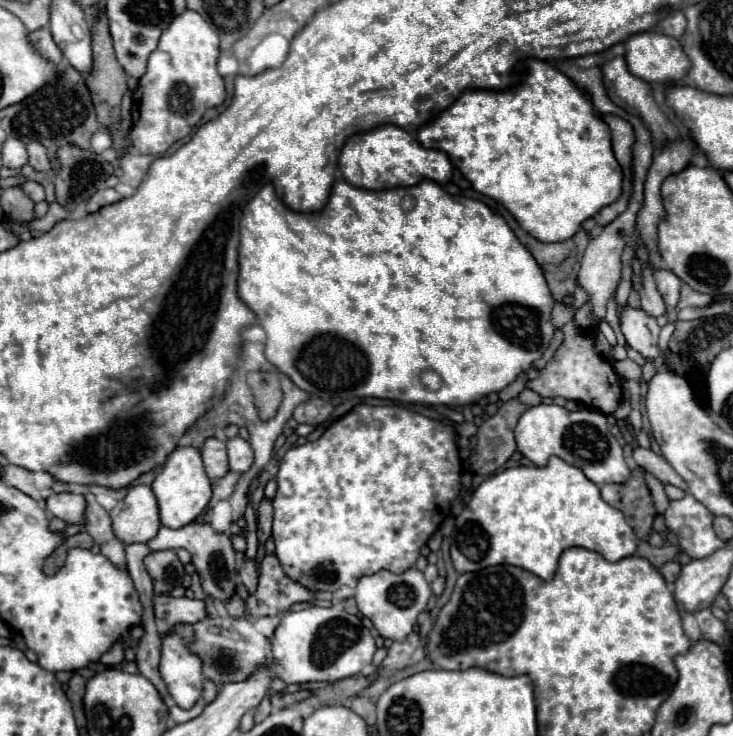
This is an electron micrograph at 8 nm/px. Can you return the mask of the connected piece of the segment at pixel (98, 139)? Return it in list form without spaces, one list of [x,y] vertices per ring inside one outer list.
[[[100,130],[98,134],[94,134],[94,138],[92,138],[92,150],[94,152],[104,152],[104,150],[108,150],[108,148],[112,148],[112,138],[110,138],[110,134],[108,134],[108,130]]]

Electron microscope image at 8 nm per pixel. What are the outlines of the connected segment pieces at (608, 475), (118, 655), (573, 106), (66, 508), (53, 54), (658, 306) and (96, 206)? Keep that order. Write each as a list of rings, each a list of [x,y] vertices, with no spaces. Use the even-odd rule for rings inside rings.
[[[538,404],[526,410],[514,428],[518,450],[532,460],[536,466],[546,466],[550,456],[558,456],[564,462],[580,468],[594,484],[602,486],[608,482],[622,484],[630,476],[622,446],[612,436],[606,424],[606,416],[592,408],[570,412],[558,404]]]
[[[122,642],[120,644],[114,644],[110,651],[106,652],[102,656],[102,664],[110,667],[115,667],[124,659],[125,647]]]
[[[528,60],[526,66],[528,66],[528,70],[524,70],[524,78],[508,90],[466,90],[448,110],[444,110],[438,118],[434,118],[434,122],[426,124],[418,132],[418,140],[424,148],[434,148],[434,150],[444,152],[450,158],[450,162],[472,184],[472,188],[476,192],[480,192],[484,196],[490,196],[490,198],[498,200],[502,206],[506,206],[512,212],[512,216],[518,220],[518,224],[528,234],[532,234],[540,242],[564,242],[566,238],[572,238],[582,228],[582,222],[586,222],[588,218],[594,218],[604,206],[610,206],[612,202],[616,202],[620,198],[620,194],[622,194],[622,168],[620,168],[618,160],[614,158],[614,152],[610,150],[610,128],[594,112],[590,96],[584,90],[580,90],[566,74],[558,72],[548,62]]]
[[[54,494],[46,500],[46,510],[66,524],[86,524],[86,498],[82,494]]]
[[[48,28],[34,30],[34,32],[30,32],[28,38],[30,38],[30,42],[34,44],[34,48],[36,48],[44,58],[48,58],[48,60],[54,62],[54,64],[60,64],[60,60],[62,60],[62,52],[60,52],[60,48],[54,44],[52,34],[50,34]]]
[[[646,268],[644,274],[642,274],[642,278],[644,278],[644,286],[642,286],[644,290],[640,292],[640,304],[642,304],[642,310],[644,310],[648,316],[652,316],[652,318],[658,318],[658,316],[666,314],[666,306],[664,306],[662,296],[660,296],[658,290],[656,290],[652,270]]]
[[[104,188],[104,190],[98,190],[98,194],[94,194],[94,198],[90,198],[86,210],[88,212],[98,212],[102,206],[114,204],[118,200],[122,200],[122,196],[114,188]]]

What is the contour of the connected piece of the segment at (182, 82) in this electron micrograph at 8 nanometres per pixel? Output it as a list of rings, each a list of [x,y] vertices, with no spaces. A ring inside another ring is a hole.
[[[192,10],[174,18],[164,30],[158,48],[148,58],[148,70],[134,90],[130,140],[140,154],[164,154],[174,142],[192,132],[204,110],[220,106],[226,100],[224,80],[216,70],[220,56],[218,34]]]

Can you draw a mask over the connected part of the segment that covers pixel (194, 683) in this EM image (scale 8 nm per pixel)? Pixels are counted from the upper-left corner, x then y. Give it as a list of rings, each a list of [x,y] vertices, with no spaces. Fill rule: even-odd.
[[[168,634],[162,640],[160,676],[166,682],[168,694],[180,708],[192,708],[202,692],[202,662],[186,650],[182,634]]]

